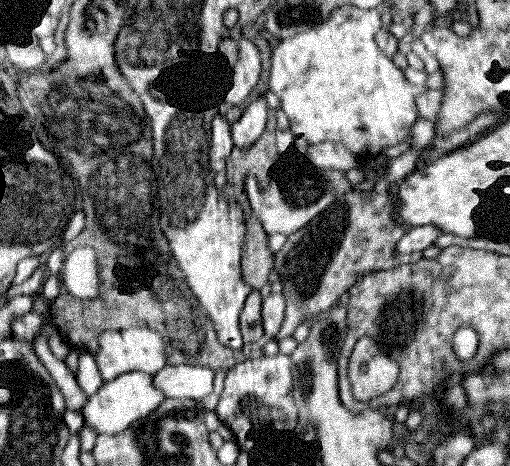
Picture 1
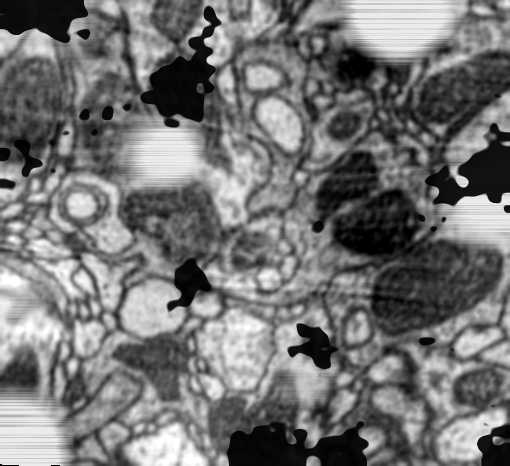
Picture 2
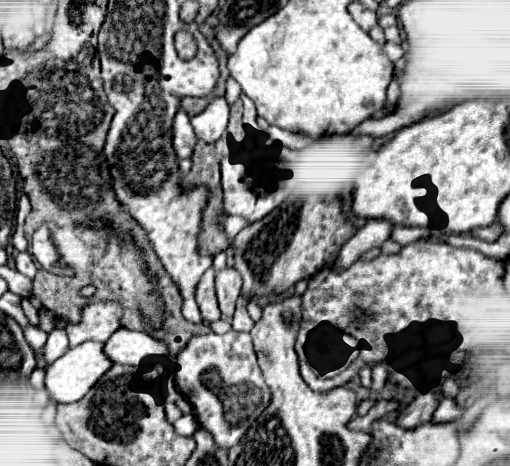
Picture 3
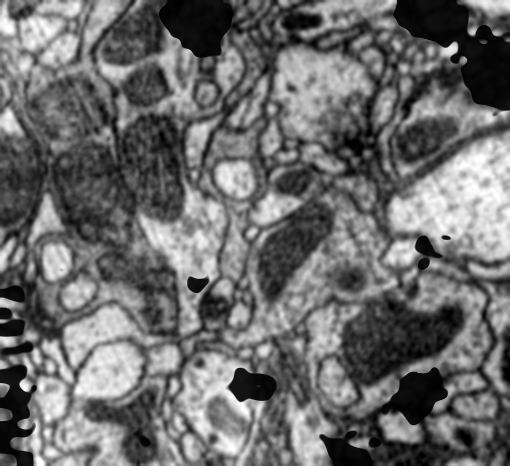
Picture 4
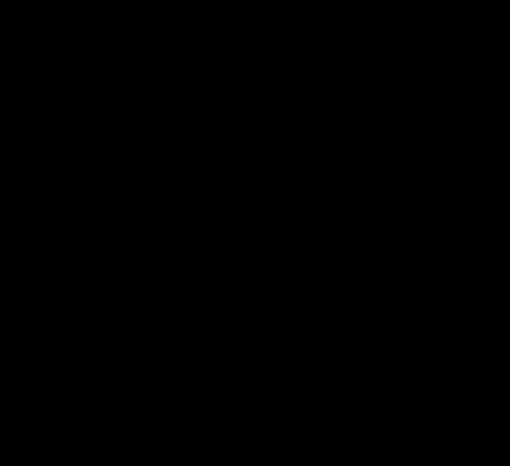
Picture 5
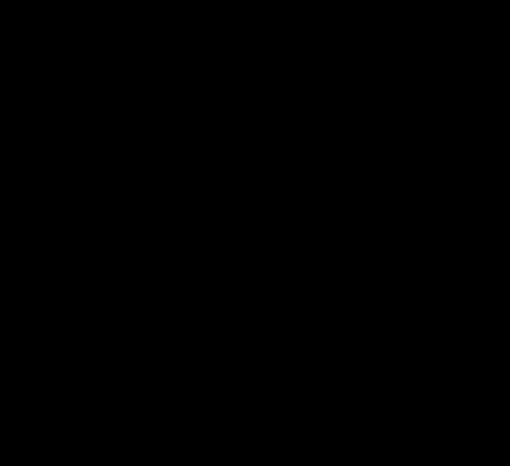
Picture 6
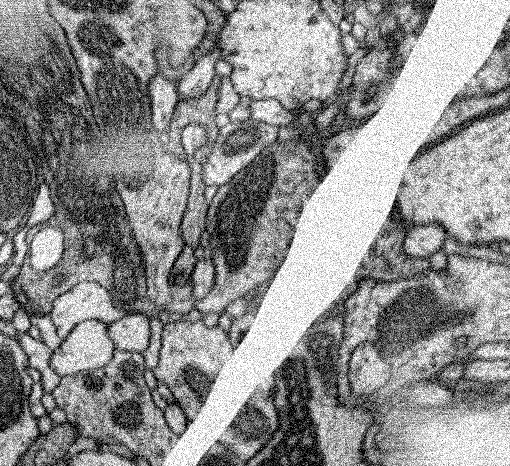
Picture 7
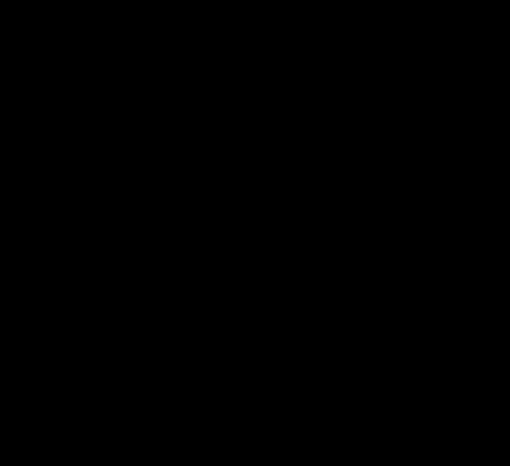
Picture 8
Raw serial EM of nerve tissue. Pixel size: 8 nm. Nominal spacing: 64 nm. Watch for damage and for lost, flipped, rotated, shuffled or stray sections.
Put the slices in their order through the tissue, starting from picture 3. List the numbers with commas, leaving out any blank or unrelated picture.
3, 1, 7, 4, 2

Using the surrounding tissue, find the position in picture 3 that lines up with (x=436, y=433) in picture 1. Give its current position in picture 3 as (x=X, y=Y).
(x=398, y=403)

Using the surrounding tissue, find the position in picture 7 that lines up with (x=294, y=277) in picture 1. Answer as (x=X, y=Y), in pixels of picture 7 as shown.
(x=221, y=237)

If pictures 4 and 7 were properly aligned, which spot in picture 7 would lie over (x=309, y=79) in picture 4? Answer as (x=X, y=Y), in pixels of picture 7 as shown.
(x=272, y=37)

